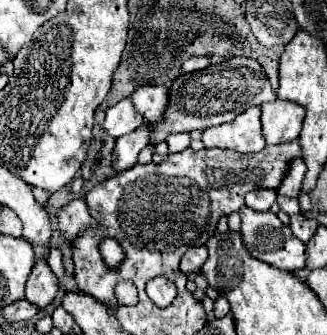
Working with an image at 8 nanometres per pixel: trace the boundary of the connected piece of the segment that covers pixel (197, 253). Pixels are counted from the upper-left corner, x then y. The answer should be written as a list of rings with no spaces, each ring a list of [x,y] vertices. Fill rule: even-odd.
[[[204,246],[186,250],[186,254],[184,254],[182,262],[180,262],[180,270],[184,274],[188,274],[188,276],[194,276],[200,270],[200,266],[206,262],[206,258],[208,258],[208,252],[206,252]]]

